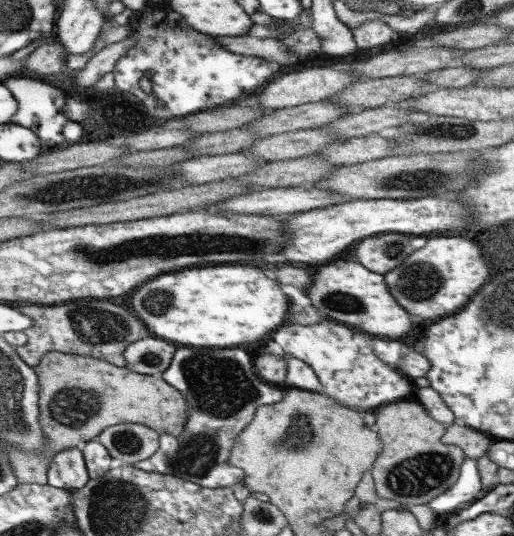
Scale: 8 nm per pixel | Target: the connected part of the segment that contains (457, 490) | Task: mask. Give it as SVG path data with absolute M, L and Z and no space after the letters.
M465 459L455 483L445 490L445 493L433 497L425 505L437 517L445 513L455 513L461 507L467 507L467 505L469 506L472 502L475 502L475 497L481 489L483 487L479 482L479 472L477 472L475 461Z

